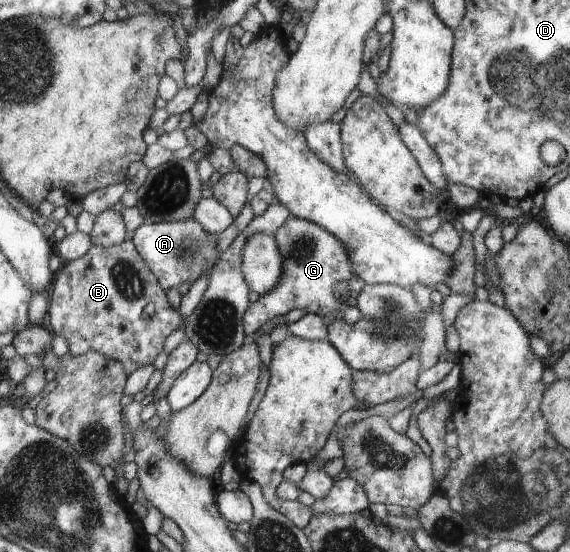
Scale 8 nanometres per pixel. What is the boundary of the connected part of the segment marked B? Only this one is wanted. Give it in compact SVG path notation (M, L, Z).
M132 241L109 247L93 244L82 258L63 263L48 293L50 332L54 336L66 338L69 353L79 357L89 351L96 351L123 364L128 375L140 366L153 364L154 358L162 352L162 342L166 340L166 336L182 326L180 312L170 306L164 286Z

